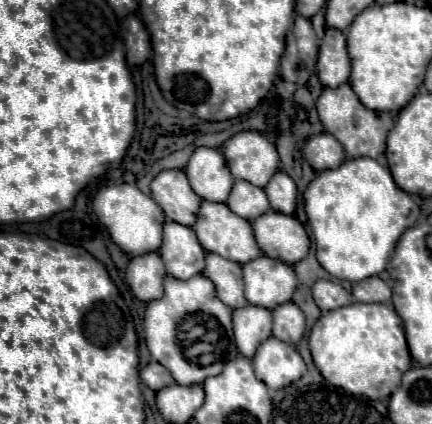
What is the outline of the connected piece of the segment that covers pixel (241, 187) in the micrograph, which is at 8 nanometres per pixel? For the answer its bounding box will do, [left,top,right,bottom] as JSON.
[226,180,270,220]

